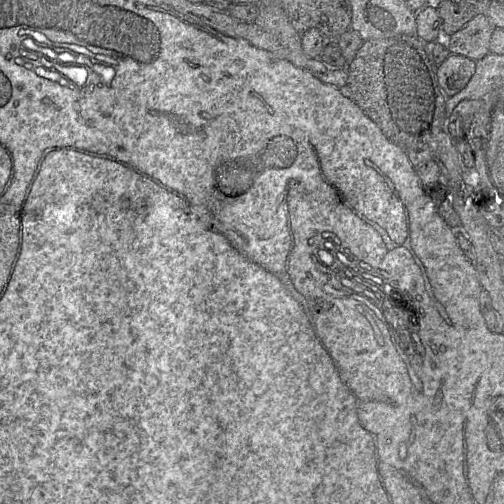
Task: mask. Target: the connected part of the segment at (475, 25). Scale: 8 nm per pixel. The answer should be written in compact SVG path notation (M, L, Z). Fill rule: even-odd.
M484 13L475 15L461 29L445 38L452 54L477 61L489 53L491 35L495 27Z

